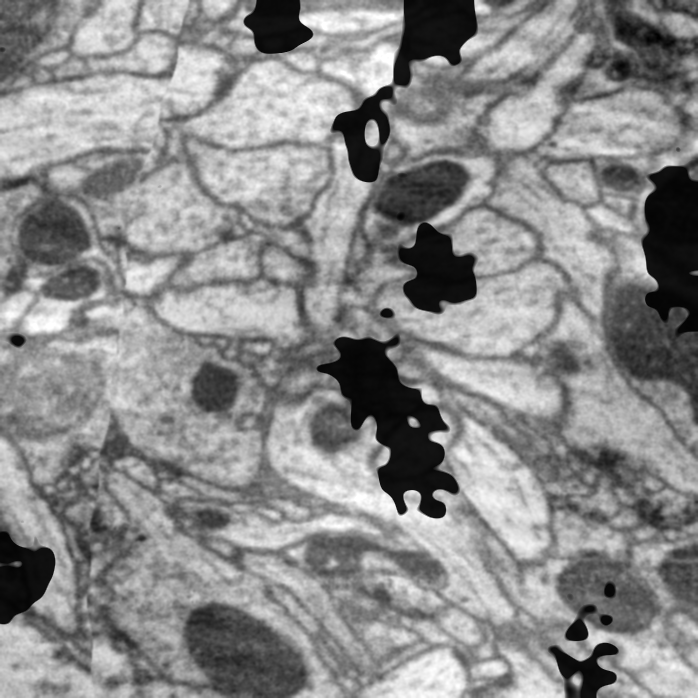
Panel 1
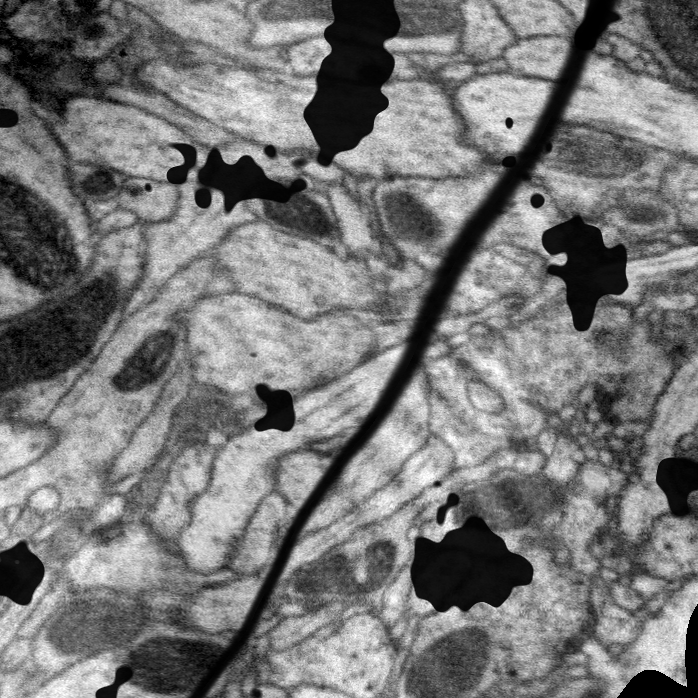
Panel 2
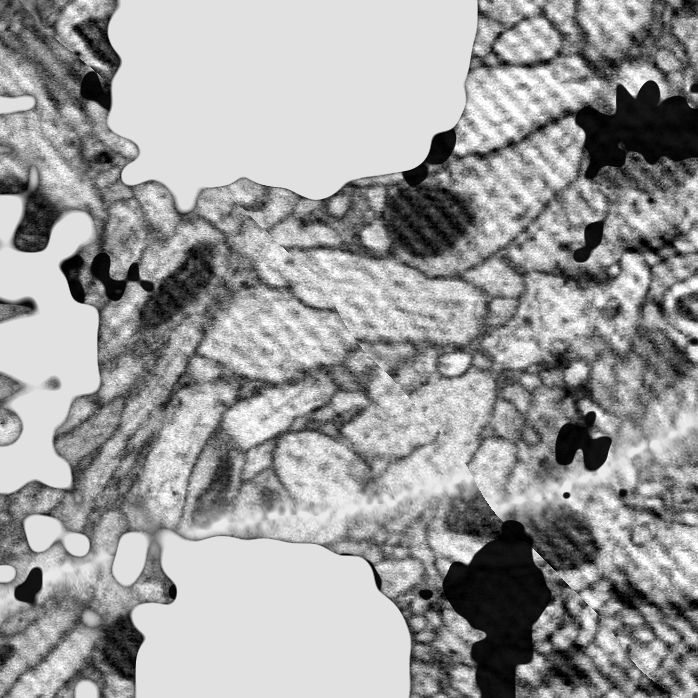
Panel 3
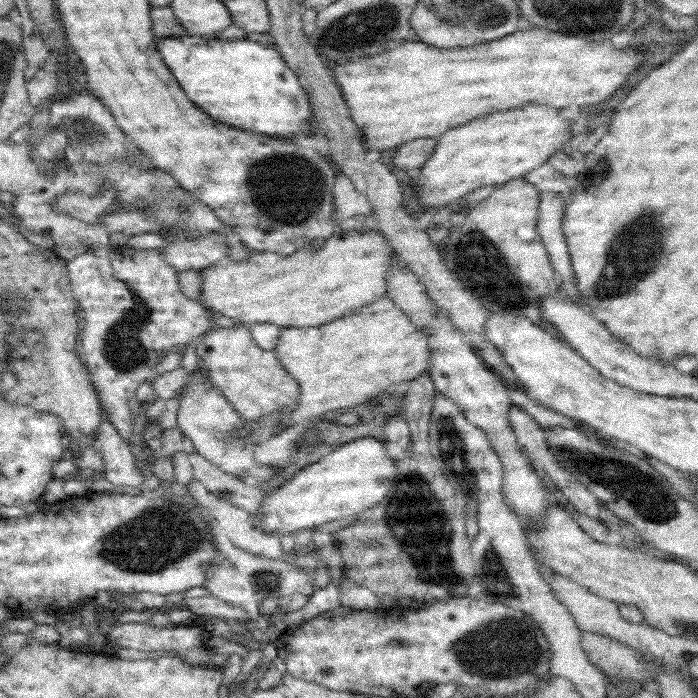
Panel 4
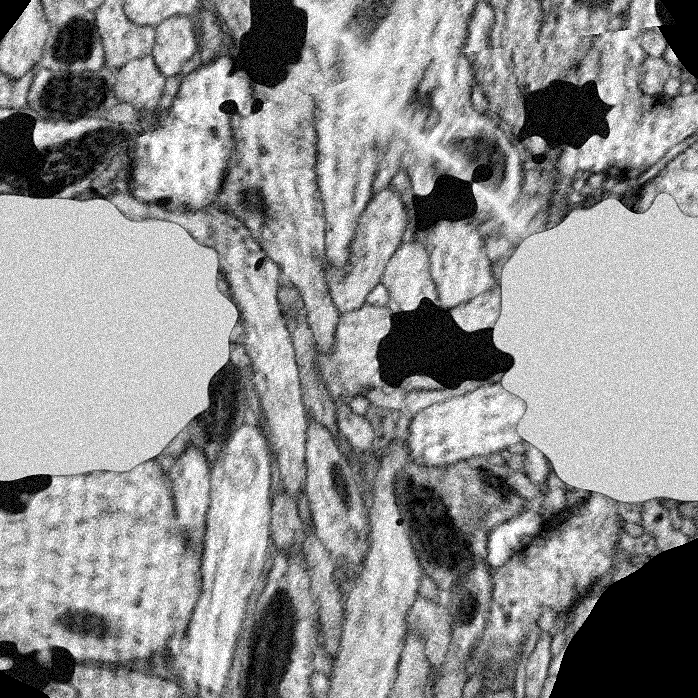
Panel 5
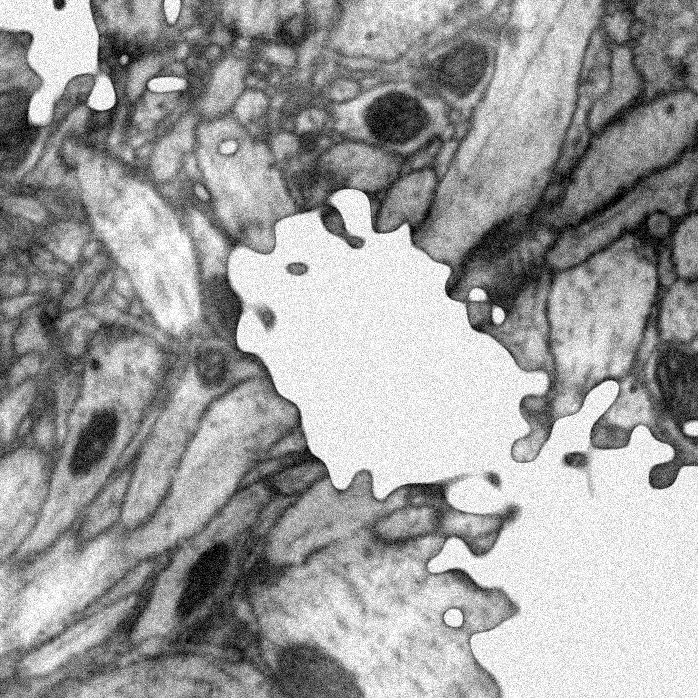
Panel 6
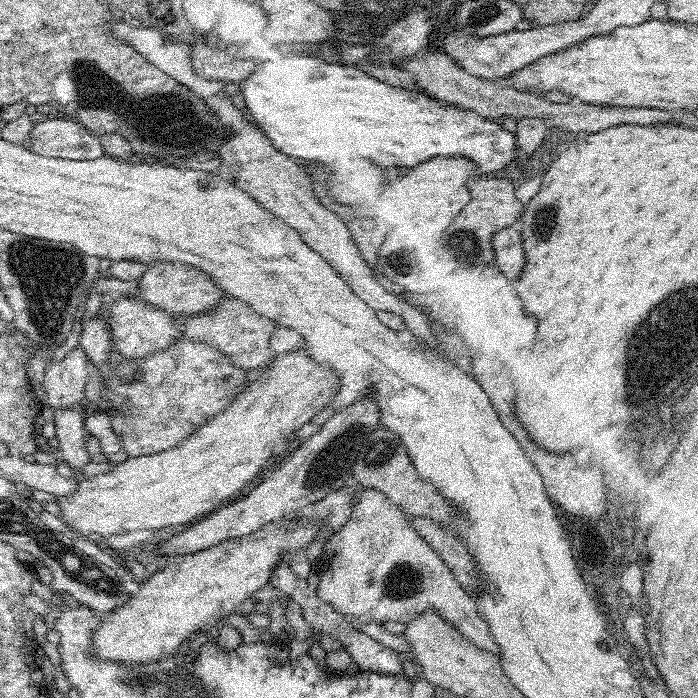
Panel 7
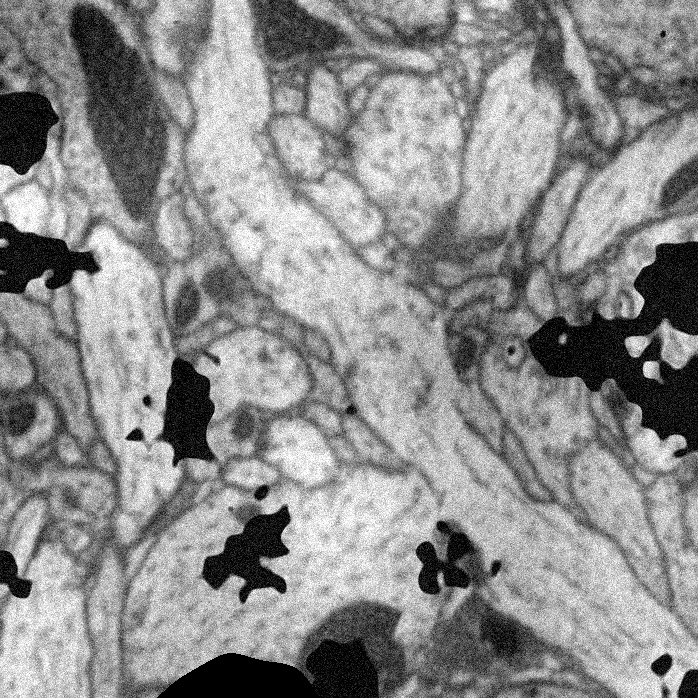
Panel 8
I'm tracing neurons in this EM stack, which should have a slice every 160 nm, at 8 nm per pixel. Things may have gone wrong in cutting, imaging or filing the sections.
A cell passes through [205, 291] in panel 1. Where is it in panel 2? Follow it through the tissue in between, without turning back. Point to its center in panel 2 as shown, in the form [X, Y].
[243, 474]

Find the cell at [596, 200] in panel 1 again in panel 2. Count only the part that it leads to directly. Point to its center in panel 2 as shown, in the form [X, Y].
[153, 201]

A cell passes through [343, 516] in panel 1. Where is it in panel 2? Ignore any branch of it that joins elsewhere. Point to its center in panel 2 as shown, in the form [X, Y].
[492, 519]

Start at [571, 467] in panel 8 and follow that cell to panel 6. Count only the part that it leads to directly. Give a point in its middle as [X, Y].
[9, 508]

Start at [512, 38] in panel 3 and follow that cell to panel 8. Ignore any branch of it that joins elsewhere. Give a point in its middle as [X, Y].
[26, 208]

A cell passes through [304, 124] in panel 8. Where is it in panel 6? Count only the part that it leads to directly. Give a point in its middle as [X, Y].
[407, 202]

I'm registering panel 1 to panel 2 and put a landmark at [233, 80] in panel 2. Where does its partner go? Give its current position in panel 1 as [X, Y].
[464, 72]

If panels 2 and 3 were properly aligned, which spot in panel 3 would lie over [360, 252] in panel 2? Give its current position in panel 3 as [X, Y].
[371, 259]

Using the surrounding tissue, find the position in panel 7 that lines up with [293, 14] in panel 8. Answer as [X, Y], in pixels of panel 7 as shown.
[27, 272]

